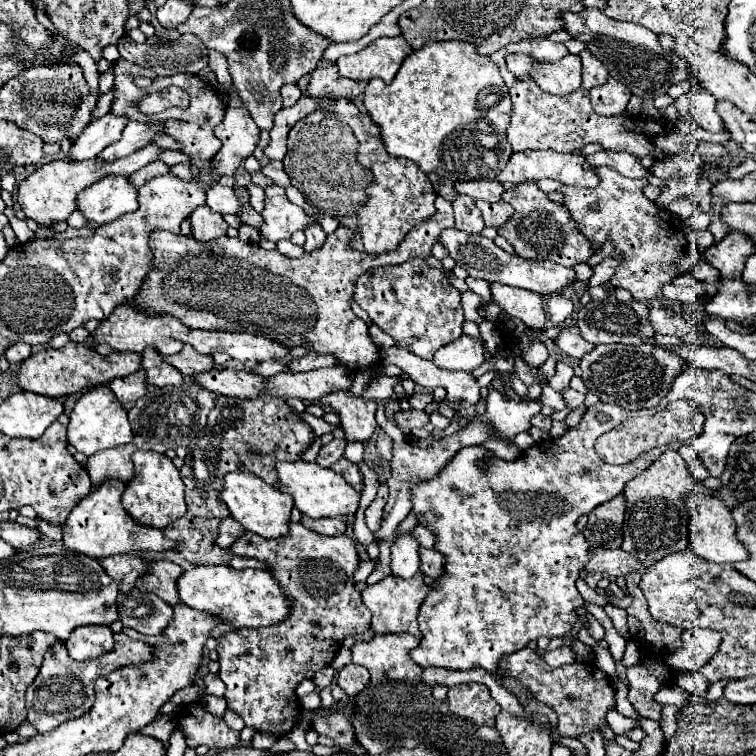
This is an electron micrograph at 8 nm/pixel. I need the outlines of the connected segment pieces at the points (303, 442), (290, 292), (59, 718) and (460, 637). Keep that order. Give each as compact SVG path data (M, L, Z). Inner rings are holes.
M218 396L216 398L216 406L212 408L212 412L208 414L208 424L206 424L206 436L200 438L200 446L194 448L192 452L186 454L184 458L184 466L180 468L180 476L182 482L186 486L186 504L188 510L186 514L172 522L170 526L166 526L164 534L172 540L180 540L180 548L178 552L192 564L226 564L232 568L270 568L264 562L258 562L256 558L236 558L232 550L222 550L218 546L214 546L214 538L218 532L218 518L228 518L230 512L224 508L224 502L220 500L220 484L224 474L228 472L256 472L256 476L264 478L268 484L274 484L278 480L276 476L276 462L294 462L300 460L304 450L312 446L312 442L316 440L312 428L298 418L298 414L294 414L286 402L282 398L272 398L272 396L258 396L258 398L228 398L228 396Z
M442 196L436 198L436 216L418 228L412 228L400 244L400 252L392 252L392 256L360 256L360 252L352 252L348 248L348 236L352 230L338 226L336 232L328 234L324 244L312 252L304 252L302 258L286 258L278 250L264 250L258 244L244 244L240 238L222 236L212 244L202 244L190 236L170 234L156 230L150 234L150 248L154 252L154 270L146 276L140 294L136 296L136 304L146 312L168 312L170 316L180 316L184 324L190 328L202 330L224 330L224 332L260 332L284 346L308 346L312 352L334 354L338 362L346 368L360 370L372 364L378 364L380 350L368 336L368 324L360 320L352 312L352 292L356 288L356 280L370 270L372 266L384 264L400 264L410 258L424 258L430 254L430 248L438 242L442 230L454 228L454 210L448 200Z
M116 634L116 648L112 652L108 652L106 656L100 656L96 660L84 660L84 662L76 662L70 658L68 650L64 644L56 644L42 662L42 668L34 680L32 686L28 686L26 690L26 708L28 708L28 718L26 722L32 724L40 734L50 732L54 728L58 728L62 722L78 718L80 714L88 712L94 704L94 682L102 672L112 672L120 666L128 666L128 664L138 664L144 660L150 660L150 652L152 648L144 642L132 640L126 634Z
M598 402L594 406L590 406L586 410L586 414L582 416L580 424L576 428L570 428L566 430L564 436L560 438L554 438L554 440L544 440L544 442L536 442L532 444L526 452L520 454L518 460L514 462L504 462L500 458L492 460L492 464L488 462L488 472L480 472L478 466L476 466L476 460L484 460L486 456L490 456L490 452L484 448L484 446L468 446L468 448L462 448L454 460L450 460L450 464L436 476L432 478L430 482L424 482L424 484L418 484L412 488L412 502L414 502L414 508L412 512L418 514L420 518L420 524L426 524L426 528L430 528L436 536L436 550L440 550L444 556L446 556L446 566L444 566L444 576L440 580L436 580L436 586L432 586L432 592L428 594L428 600L424 600L424 604L420 606L420 614L418 614L418 624L420 624L420 632L422 632L422 640L420 644L410 652L410 658L420 666L420 668L430 668L430 666L436 666L436 668L446 668L446 670L472 670L472 668L484 668L486 672L490 672L496 682L504 688L508 688L508 692L512 692L520 704L526 704L526 702L536 702L536 698L526 691L522 684L516 680L516 678L506 678L502 676L498 670L500 670L500 660L502 656L506 654L512 654L512 652L518 652L522 648L528 646L528 642L532 640L538 640L540 636L546 636L546 638L552 638L552 636L562 636L566 634L574 622L578 620L576 616L576 608L584 604L582 596L578 594L576 590L576 580L578 580L578 572L588 564L590 556L592 556L592 546L588 544L588 540L584 538L582 530L576 528L576 520L582 516L582 514L588 514L594 506L602 504L602 502L608 502L612 500L614 496L622 494L624 492L624 486L636 476L636 474L642 474L656 458L660 458L660 454L666 450L664 446L660 448L654 448L650 452L646 452L644 456L636 458L634 462L628 462L624 466L612 466L612 464L606 464L594 450L594 442L608 430L612 430L614 426L620 426L626 418L630 418L632 414L616 404L604 404L604 402ZM596 412L608 412L610 420L608 422L598 422L596 420Z

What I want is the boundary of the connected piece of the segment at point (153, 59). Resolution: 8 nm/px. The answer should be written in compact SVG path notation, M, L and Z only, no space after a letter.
M182 34L176 40L162 44L136 44L130 36L124 35L118 44L118 52L124 60L144 68L154 68L160 76L178 72L198 74L208 66L208 48L194 34Z

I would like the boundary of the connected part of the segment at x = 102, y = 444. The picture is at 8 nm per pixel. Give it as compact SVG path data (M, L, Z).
M94 386L86 392L74 406L68 424L68 442L82 454L92 456L98 450L116 448L132 440L132 428L128 422L128 412L108 386Z

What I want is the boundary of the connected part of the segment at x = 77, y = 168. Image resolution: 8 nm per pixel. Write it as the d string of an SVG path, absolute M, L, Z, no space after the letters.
M148 144L148 146L136 150L134 154L126 156L126 158L112 160L112 162L102 162L100 158L84 160L84 162L52 160L52 162L40 166L38 170L34 170L28 178L24 178L18 184L18 204L20 204L22 212L26 216L30 216L32 220L36 220L36 224L40 224L40 226L48 226L48 224L52 224L56 220L68 220L68 216L76 210L76 196L84 186L100 180L104 174L130 176L136 170L140 170L142 166L156 162L162 156L162 152L164 152L164 148L160 148L156 144Z

